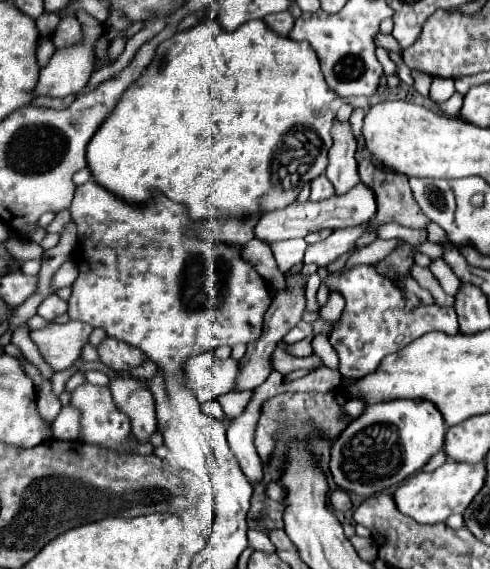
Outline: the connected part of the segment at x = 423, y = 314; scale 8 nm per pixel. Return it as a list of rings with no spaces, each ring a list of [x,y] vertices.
[[[355,266],[341,276],[329,274],[325,284],[331,290],[339,290],[347,302],[341,320],[335,324],[331,334],[331,344],[339,354],[339,372],[349,380],[359,380],[369,372],[375,372],[387,354],[405,348],[409,342],[431,330],[441,330],[449,336],[459,332],[457,314],[453,308],[419,306],[417,310],[405,312],[401,290],[379,276],[373,266]]]

